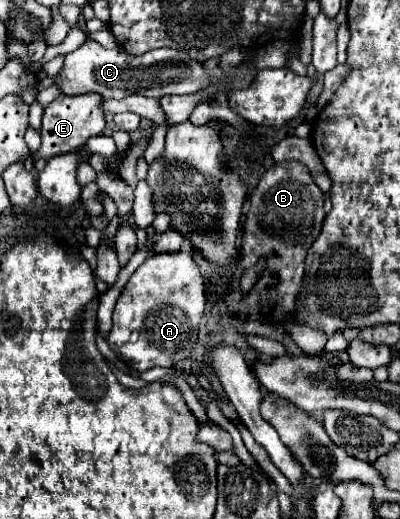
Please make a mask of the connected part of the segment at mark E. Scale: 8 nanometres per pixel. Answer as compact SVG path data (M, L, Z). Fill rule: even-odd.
M59 95L53 103L45 107L43 113L43 127L41 127L41 147L35 153L39 159L51 159L55 155L65 155L87 143L91 137L99 135L105 127L103 111L99 107L99 95L81 95L81 97L67 97Z

